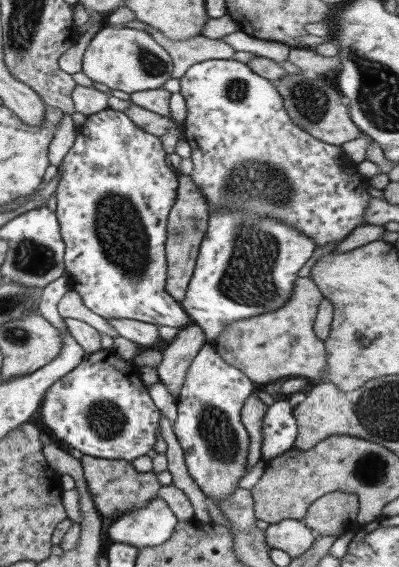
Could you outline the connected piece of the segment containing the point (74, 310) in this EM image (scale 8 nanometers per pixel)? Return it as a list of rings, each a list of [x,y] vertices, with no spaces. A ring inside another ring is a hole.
[[[67,290],[58,300],[56,308],[63,319],[78,320],[93,327],[100,335],[107,335],[111,339],[117,337],[117,332],[111,328],[111,325],[107,324],[105,319],[85,307],[76,291]]]

